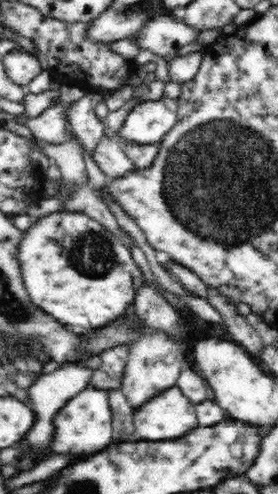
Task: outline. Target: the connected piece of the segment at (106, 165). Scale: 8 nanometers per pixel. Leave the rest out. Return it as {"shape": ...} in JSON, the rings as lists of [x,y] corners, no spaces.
{"shape":[[[103,136],[96,143],[93,152],[93,160],[101,169],[101,172],[110,179],[117,179],[137,172],[131,159],[127,156],[118,137]]]}

